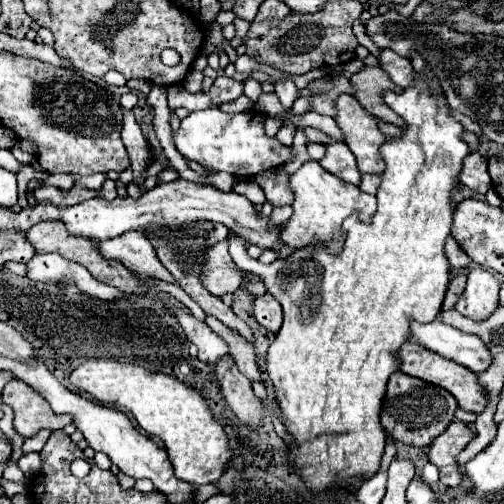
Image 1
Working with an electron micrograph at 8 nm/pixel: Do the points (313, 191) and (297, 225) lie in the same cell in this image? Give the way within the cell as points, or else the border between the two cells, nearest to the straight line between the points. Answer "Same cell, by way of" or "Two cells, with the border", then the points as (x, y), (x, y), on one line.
Same cell, by way of (310, 211)

